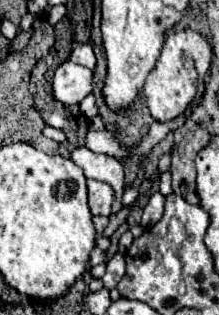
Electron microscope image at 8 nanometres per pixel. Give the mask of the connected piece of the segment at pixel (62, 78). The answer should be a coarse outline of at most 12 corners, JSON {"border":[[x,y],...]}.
{"border":[[65,60],[53,96],[71,106],[93,90],[93,72]]}

